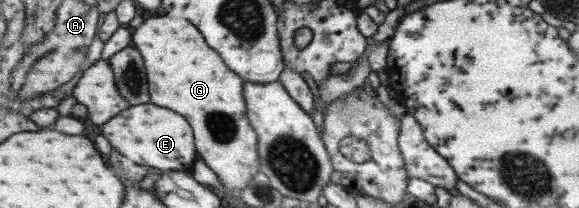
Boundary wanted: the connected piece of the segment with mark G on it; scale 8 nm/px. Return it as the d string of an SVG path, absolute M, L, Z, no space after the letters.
M150 17L133 30L133 43L147 59L147 75L151 75L151 99L159 107L165 107L184 115L194 129L198 155L221 178L224 187L239 192L247 187L255 173L259 173L261 160L258 152L258 132L250 122L245 89L246 81L235 73L218 51L203 39L203 33L193 23L173 17Z

